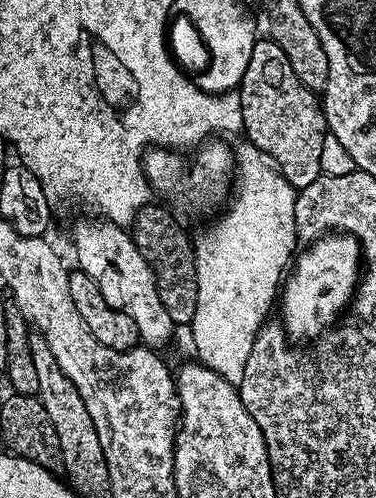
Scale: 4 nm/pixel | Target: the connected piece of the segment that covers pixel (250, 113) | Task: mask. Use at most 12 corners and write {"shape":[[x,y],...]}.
{"shape":[[255,39],[242,132],[296,190],[323,175],[319,97]]}

